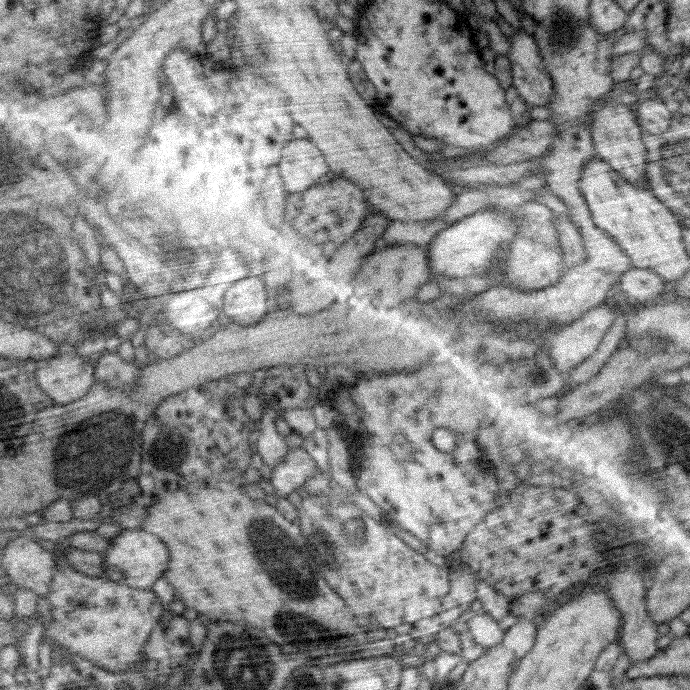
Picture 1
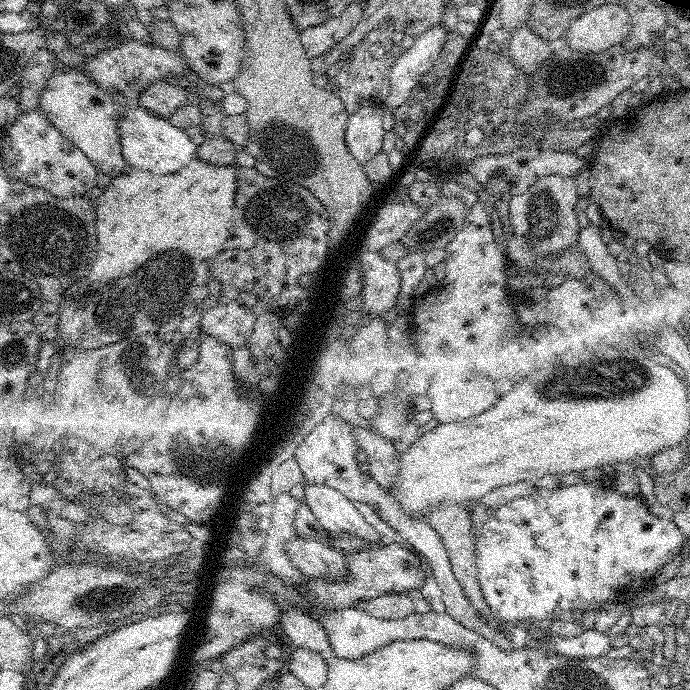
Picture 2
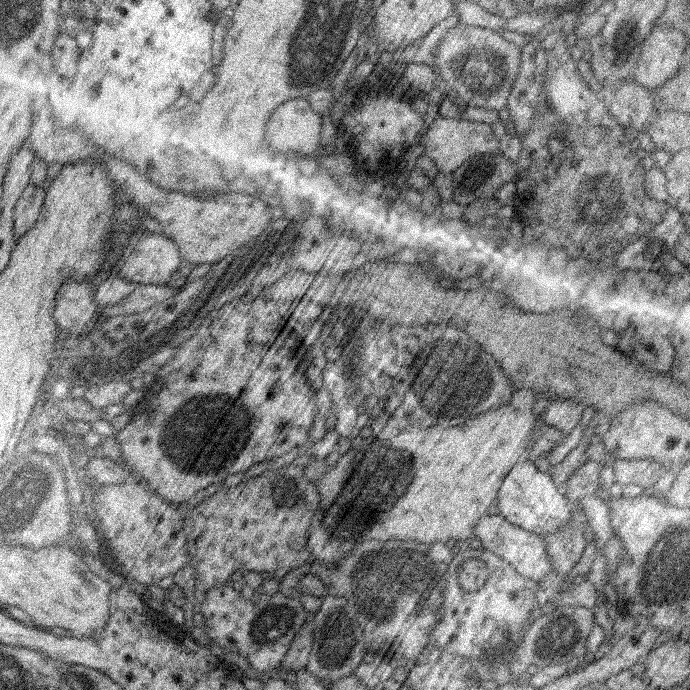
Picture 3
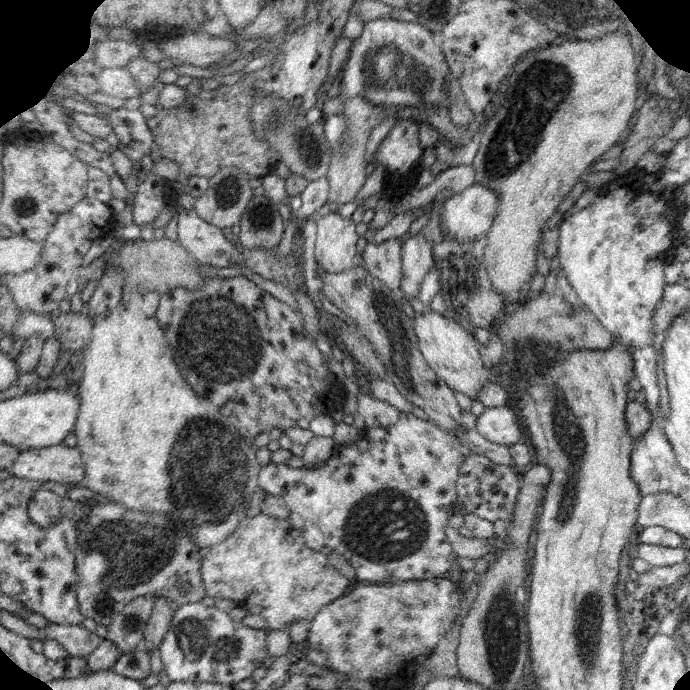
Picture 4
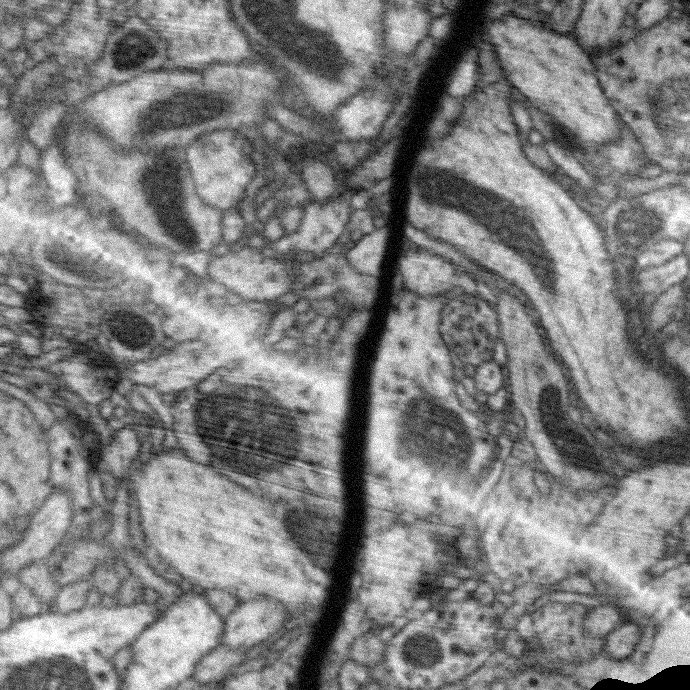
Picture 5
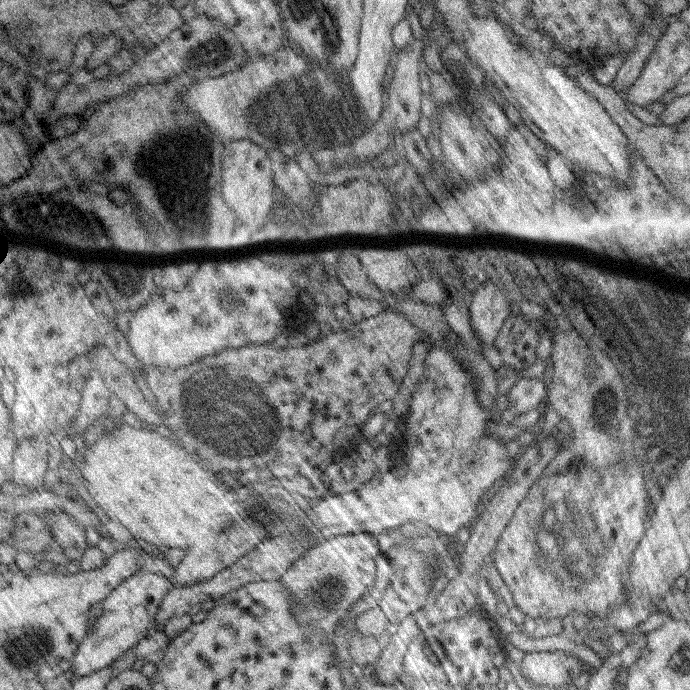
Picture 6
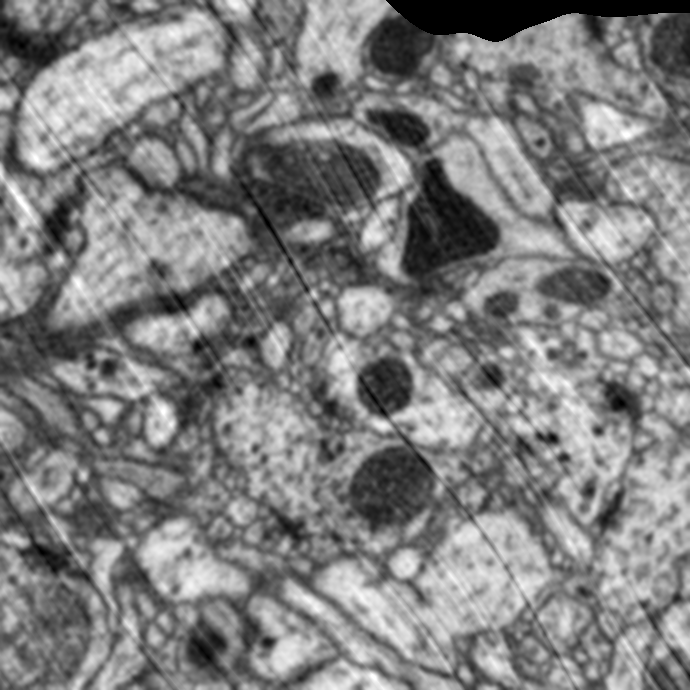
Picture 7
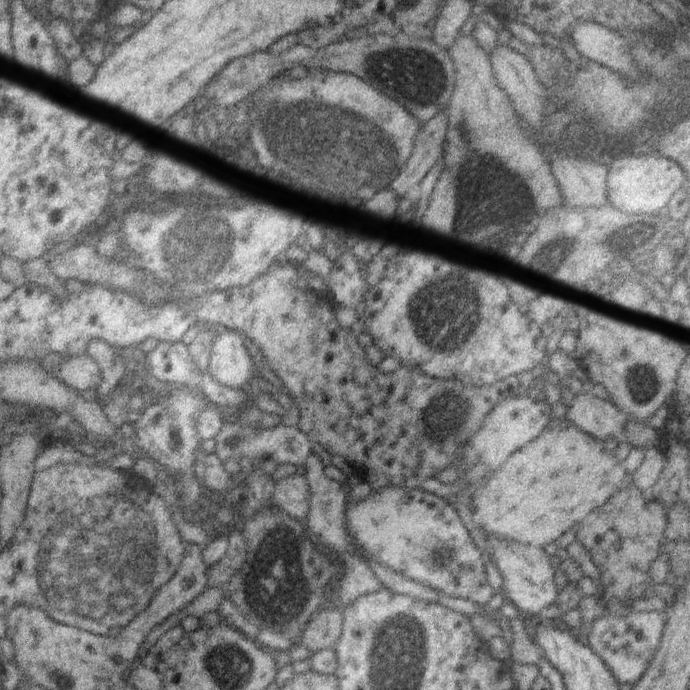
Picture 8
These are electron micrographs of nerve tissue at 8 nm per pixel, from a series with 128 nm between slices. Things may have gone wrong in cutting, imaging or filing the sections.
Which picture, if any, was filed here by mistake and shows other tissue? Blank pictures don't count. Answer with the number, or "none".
none

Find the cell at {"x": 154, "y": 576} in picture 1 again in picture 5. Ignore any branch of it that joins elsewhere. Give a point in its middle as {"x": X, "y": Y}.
{"x": 167, "y": 658}

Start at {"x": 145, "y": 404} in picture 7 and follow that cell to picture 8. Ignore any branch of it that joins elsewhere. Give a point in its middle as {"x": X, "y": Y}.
{"x": 226, "y": 363}

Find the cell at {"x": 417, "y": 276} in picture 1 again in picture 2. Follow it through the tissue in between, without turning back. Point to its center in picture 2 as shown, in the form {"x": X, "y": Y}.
{"x": 326, "y": 463}

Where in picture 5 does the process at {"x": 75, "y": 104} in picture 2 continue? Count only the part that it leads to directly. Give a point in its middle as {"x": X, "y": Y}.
{"x": 256, "y": 620}

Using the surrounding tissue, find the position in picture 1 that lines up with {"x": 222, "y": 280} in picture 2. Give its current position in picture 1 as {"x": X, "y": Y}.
{"x": 249, "y": 472}

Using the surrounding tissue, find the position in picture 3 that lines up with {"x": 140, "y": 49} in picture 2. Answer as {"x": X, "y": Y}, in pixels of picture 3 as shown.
{"x": 616, "y": 504}

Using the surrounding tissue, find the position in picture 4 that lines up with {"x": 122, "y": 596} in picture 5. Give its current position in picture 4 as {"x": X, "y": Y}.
{"x": 28, "y": 360}

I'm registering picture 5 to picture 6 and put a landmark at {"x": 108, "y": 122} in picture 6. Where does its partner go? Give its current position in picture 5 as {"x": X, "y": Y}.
{"x": 66, "y": 129}

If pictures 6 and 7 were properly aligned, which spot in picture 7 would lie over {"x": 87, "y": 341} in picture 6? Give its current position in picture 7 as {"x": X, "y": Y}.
{"x": 534, "y": 447}

